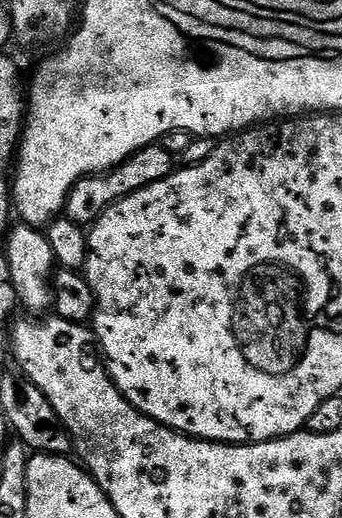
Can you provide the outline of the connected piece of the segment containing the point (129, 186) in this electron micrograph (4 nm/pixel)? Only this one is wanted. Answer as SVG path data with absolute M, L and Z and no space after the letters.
M160 143L145 145L115 169L107 169L104 173L92 173L89 177L80 178L68 191L64 217L74 224L89 227L110 205L116 204L120 199L124 199L152 183L160 183L160 179L168 179L174 172L176 172L175 154L164 151L164 147Z

